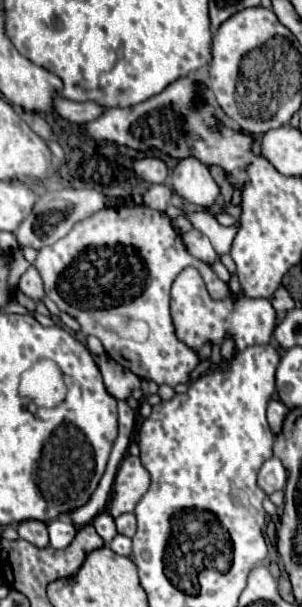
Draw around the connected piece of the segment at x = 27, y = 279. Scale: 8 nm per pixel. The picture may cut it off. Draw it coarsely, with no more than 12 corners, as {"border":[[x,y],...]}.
{"border":[[35,266],[21,276],[17,288],[35,302],[43,300],[43,280]]}

